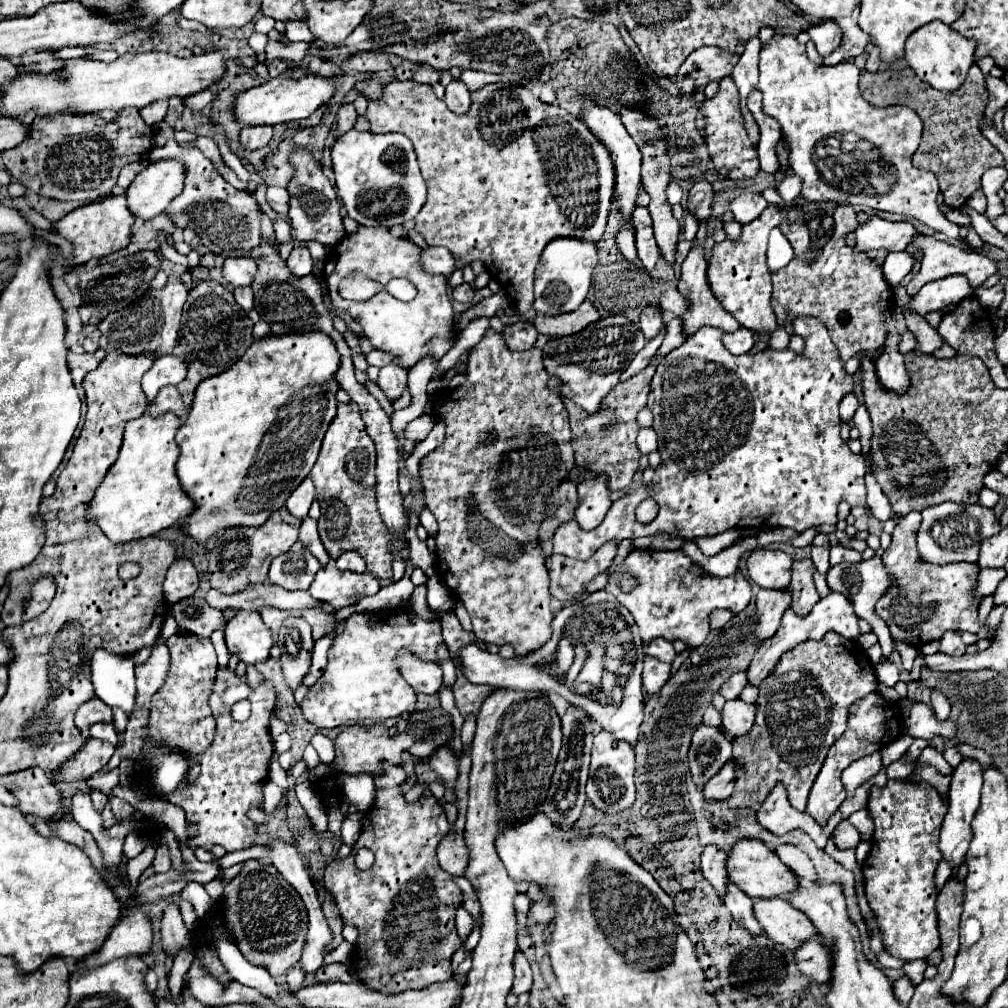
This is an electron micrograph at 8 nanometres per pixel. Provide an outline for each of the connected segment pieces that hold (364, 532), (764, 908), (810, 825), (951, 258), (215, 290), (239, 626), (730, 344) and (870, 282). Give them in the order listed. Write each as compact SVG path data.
M338 403L338 413L332 419L328 433L324 435L320 457L318 457L316 465L312 467L312 473L310 473L310 479L314 481L314 487L316 487L318 503L320 503L320 509L322 509L322 515L318 519L320 539L322 539L322 543L324 543L324 547L330 553L332 559L336 559L344 551L356 551L366 561L368 573L372 573L378 579L392 579L392 555L390 555L390 549L388 549L390 535L388 535L388 529L382 525L382 519L380 519L378 509L376 509L374 467L376 467L374 445L372 445L372 439L368 437L366 429L364 429L364 421L360 417L358 405L356 403Z
M754 897L752 901L756 921L774 943L794 951L806 939L814 937L816 931L812 927L812 921L802 911L788 905L784 899L764 901Z
M776 785L768 793L766 801L758 809L758 821L762 827L766 827L768 831L772 831L776 835L784 835L792 829L804 829L816 841L816 845L820 849L824 849L824 845L834 829L834 827L830 827L830 823L826 827L820 827L808 813L794 811L788 803L784 785Z
M918 235L918 237L912 239L912 245L922 253L922 261L920 261L920 271L916 273L916 279L912 279L906 285L908 295L916 295L918 289L922 289L922 285L926 285L928 281L934 281L934 279L940 279L940 277L946 277L946 275L952 275L952 273L966 275L972 287L982 285L990 275L996 273L994 261L988 259L986 255L976 253L976 251L968 251L968 249L960 249L960 247L950 245L946 241L938 241L932 235Z
M202 279L196 283L194 289L190 289L188 301L184 303L184 321L182 321L180 343L188 343L184 347L210 347L210 349L196 353L194 359L188 359L188 375L178 385L178 391L180 391L186 407L190 407L194 389L202 379L218 375L218 373L226 371L228 367L232 367L244 355L244 351L254 343L252 327L254 327L252 319L248 317L248 313L244 309L240 309L240 305L236 305L232 291L228 291L218 281Z
M238 611L224 629L226 647L238 649L236 655L246 665L258 665L270 657L272 647L272 633L264 625L260 613Z
M738 329L736 333L726 333L722 341L724 341L726 349L728 349L730 353L734 353L734 355L746 353L746 351L754 345L752 331L748 331L748 329Z
M838 205L834 213L836 229L814 261L808 257L814 253L810 247L810 233L802 221L786 219L780 229L794 247L794 259L772 273L772 309L776 313L778 325L794 321L794 317L816 317L820 319L830 333L832 343L838 349L840 361L848 361L860 351L876 351L886 337L886 329L882 327L882 311L892 309L892 289L884 281L880 265L876 265L868 255L854 253L846 247L846 233L854 231L856 209L852 205Z

